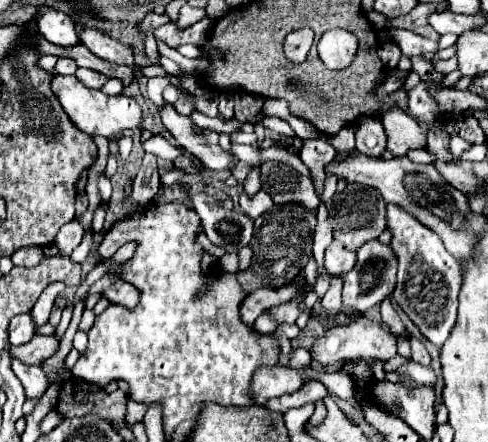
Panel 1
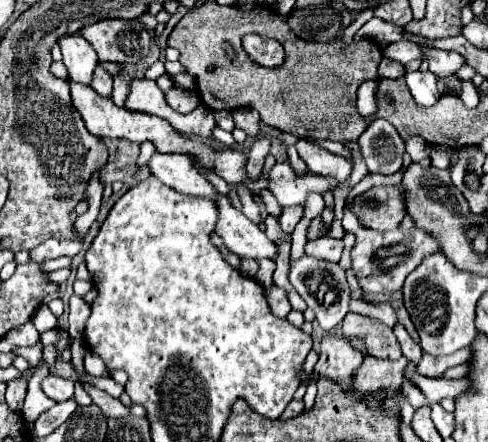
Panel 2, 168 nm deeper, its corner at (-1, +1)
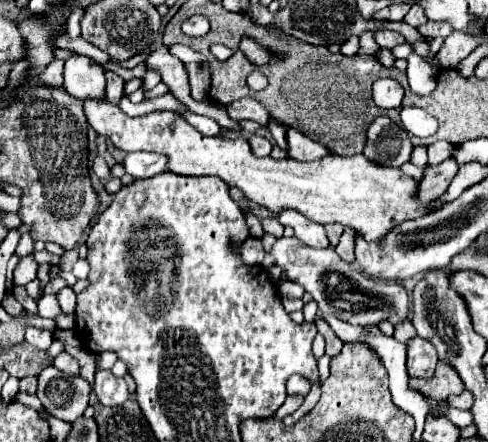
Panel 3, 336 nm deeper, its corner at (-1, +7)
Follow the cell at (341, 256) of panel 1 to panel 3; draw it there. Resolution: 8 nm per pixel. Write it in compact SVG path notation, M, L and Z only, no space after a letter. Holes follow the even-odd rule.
M284 211L282 215L278 215L278 221L282 225L288 225L296 231L296 237L308 245L308 247L314 247L314 249L324 249L328 247L328 239L326 239L326 231L322 225L316 225L312 221L308 221L304 215L300 213L294 213L294 211Z

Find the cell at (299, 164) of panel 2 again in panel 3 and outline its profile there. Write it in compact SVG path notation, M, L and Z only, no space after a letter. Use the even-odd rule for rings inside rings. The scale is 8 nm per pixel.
M270 119L270 121L268 121L268 129L270 129L272 137L276 139L276 145L280 145L282 149L286 149L286 137L284 137L284 133L286 133L286 127L284 127L282 123L278 123L278 121Z

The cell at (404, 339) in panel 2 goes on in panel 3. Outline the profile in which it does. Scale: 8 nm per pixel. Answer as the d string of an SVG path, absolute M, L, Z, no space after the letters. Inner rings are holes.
M414 337L408 341L408 375L430 379L436 371L438 355L436 349L424 341L422 337Z

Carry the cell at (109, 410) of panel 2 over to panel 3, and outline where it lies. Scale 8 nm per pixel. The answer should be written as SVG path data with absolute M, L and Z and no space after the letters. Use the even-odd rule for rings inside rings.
M62 351L62 353L54 359L52 365L54 365L56 369L60 369L60 371L68 371L68 373L78 373L78 371L80 371L78 361L76 361L72 355L68 355L66 351Z

